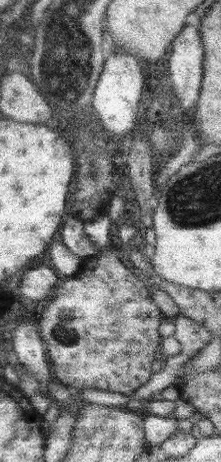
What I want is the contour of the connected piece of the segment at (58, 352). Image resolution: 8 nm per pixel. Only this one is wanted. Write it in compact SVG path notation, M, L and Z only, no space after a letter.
M107 250L96 259L85 258L80 272L57 285L50 300L40 317L39 335L56 381L78 389L101 389L130 397L137 387L150 379L151 365L156 360L154 354L162 339L158 326L163 316L143 282L122 264L114 250Z

